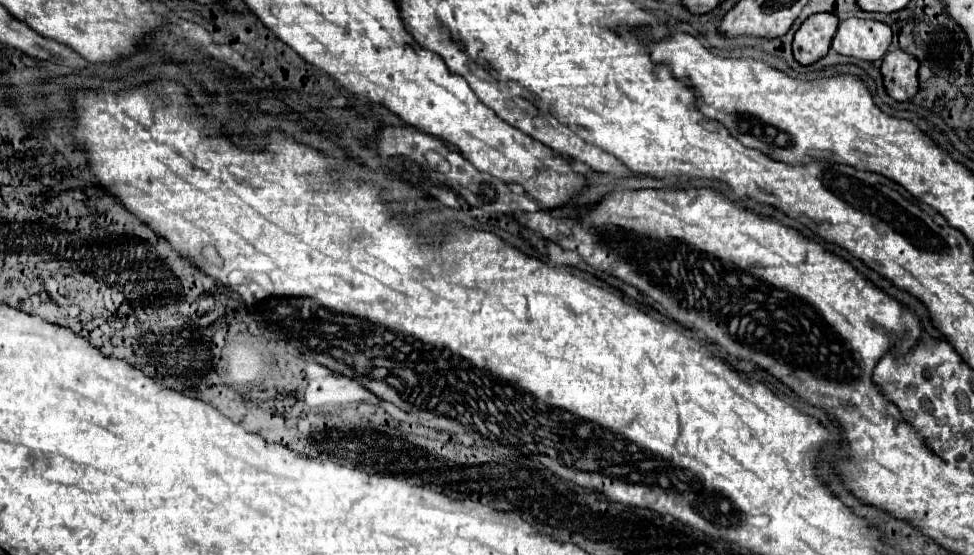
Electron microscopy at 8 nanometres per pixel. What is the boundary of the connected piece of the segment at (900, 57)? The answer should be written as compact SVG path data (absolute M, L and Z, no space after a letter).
M905 50L887 52L881 64L881 74L887 94L897 102L905 102L913 98L915 92L919 90L917 70L919 70L919 62L915 56L907 54Z

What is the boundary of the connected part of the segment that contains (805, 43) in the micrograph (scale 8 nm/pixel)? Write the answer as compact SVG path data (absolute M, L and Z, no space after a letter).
M829 12L811 14L795 32L793 56L799 64L807 66L823 58L831 46L831 38L839 26L837 16Z

